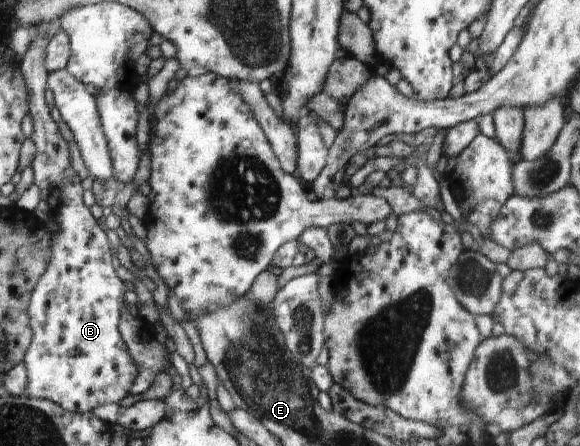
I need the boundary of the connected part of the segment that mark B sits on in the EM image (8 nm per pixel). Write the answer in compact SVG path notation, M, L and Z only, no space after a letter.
M39 23L31 31L32 43L23 56L22 64L19 66L29 90L29 114L33 121L33 134L31 140L36 146L36 155L32 162L34 170L34 183L43 193L43 198L49 200L52 207L52 216L60 226L60 231L53 234L53 246L51 249L51 260L48 269L36 284L36 290L32 292L28 317L30 327L33 328L32 345L25 355L25 365L29 376L29 393L27 397L36 399L47 399L57 403L66 411L90 413L98 405L103 403L118 403L129 395L136 378L138 368L136 362L127 350L118 331L121 318L121 307L124 303L123 295L127 288L123 281L114 274L112 264L112 252L108 238L104 230L98 226L90 210L82 202L82 184L80 178L72 172L70 156L68 156L68 144L62 138L56 122L50 118L50 110L46 106L45 92L48 88L49 70L45 66L46 48L52 38L55 23Z

